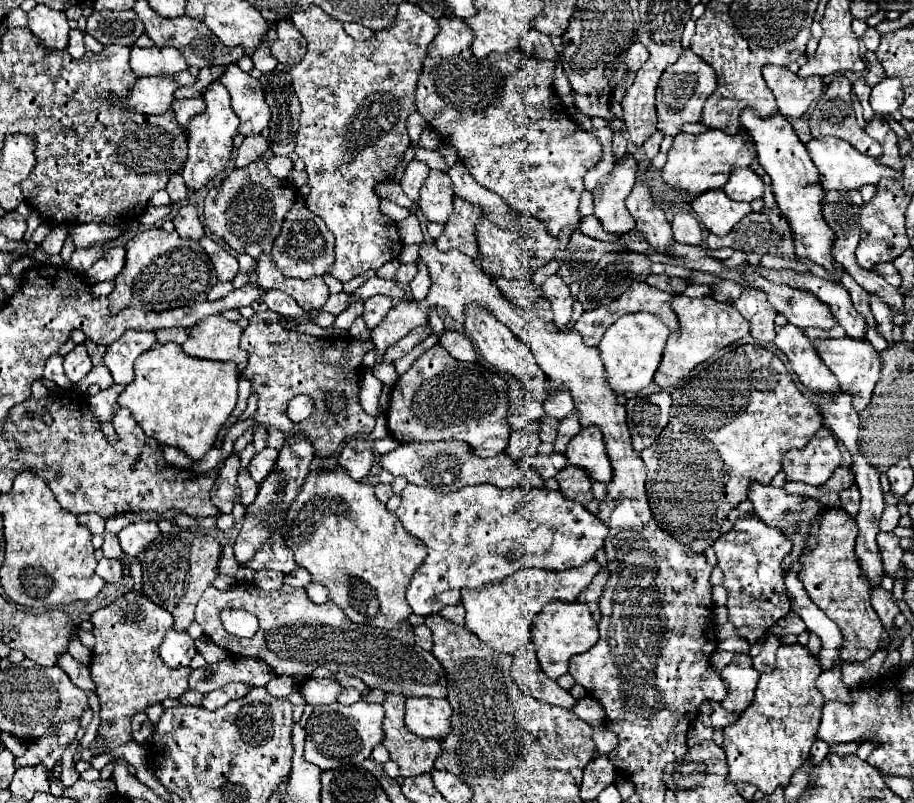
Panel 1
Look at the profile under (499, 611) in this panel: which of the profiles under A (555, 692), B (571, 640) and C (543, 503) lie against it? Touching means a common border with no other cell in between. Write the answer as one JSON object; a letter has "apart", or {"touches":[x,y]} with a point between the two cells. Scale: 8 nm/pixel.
{"A":{"touches":[523,645]},"B":{"touches":[541,610]},"C":{"touches":[520,569]}}

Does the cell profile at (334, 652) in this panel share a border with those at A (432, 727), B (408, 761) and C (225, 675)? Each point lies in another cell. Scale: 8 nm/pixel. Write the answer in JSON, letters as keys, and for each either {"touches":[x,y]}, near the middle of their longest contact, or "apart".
{"A":{"touches":[426,695]},"B":{"touches":[396,694]},"C":{"touches":[257,659]}}

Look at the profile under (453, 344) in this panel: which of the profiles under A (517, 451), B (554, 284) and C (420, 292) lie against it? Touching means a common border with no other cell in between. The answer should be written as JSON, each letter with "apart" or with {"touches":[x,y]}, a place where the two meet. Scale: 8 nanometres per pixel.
{"A":"apart","B":"apart","C":"apart"}

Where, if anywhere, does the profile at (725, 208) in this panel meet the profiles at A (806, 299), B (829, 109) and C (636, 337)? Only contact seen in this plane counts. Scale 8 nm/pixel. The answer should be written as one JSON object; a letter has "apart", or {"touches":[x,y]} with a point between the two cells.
{"A":"apart","B":"apart","C":"apart"}

